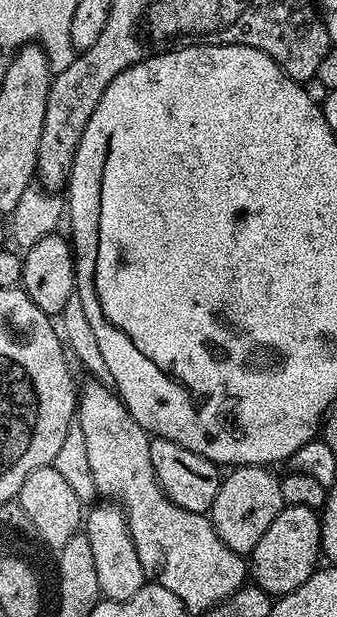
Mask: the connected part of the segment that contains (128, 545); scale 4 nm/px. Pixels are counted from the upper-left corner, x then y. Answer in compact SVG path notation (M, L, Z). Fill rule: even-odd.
M115 502L99 503L85 516L85 534L89 538L89 546L93 546L93 563L97 566L99 591L108 600L128 600L145 583L141 558L137 558L137 550L122 507Z

